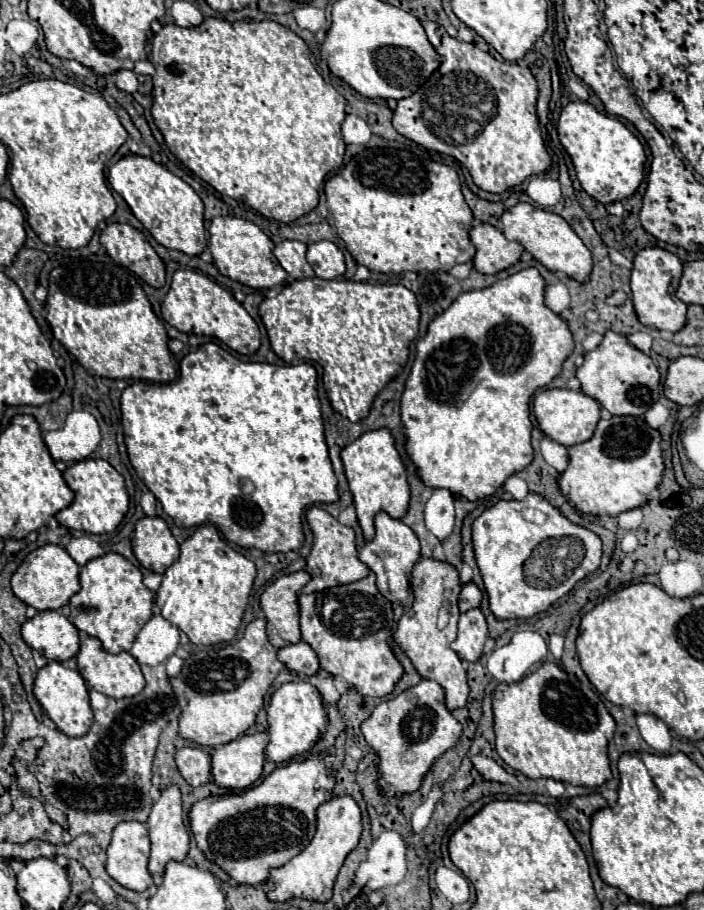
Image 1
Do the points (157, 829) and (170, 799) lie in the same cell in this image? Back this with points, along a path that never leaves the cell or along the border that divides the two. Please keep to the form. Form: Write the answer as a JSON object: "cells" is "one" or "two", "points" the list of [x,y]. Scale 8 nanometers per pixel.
{"cells":"one","points":[[160,827],[164,810]]}

